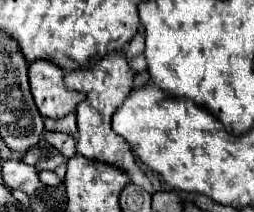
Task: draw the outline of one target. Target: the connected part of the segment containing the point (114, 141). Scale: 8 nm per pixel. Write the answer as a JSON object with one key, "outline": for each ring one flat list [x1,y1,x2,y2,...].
{"outline":[[115,51,115,53,105,55,101,61,97,61,89,69,77,69,77,71,65,73,65,85,69,89,83,91,87,95,85,101,81,101,79,107,77,107,77,127,79,127,77,153,85,155,87,159,107,161,107,163,113,163,115,167,125,169,129,173,129,177,131,177,131,183,143,187,147,193,153,195,155,191,151,187,151,181,139,169,139,165,135,163,135,157,131,153,129,143,111,129,111,115,121,105,121,101,125,101,125,97,131,93,133,77,135,77,135,73,129,69,129,63,127,63,125,55,123,55,123,51]]}

